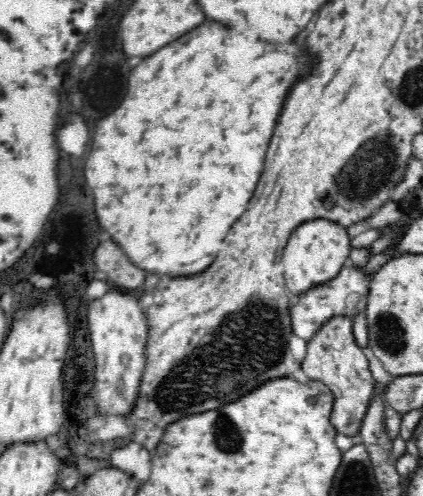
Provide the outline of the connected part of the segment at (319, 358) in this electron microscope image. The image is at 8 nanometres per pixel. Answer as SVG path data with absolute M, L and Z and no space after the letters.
M335 316L314 333L314 337L307 342L301 369L308 379L322 382L333 394L330 421L334 423L337 433L344 435L358 433L362 419L364 419L375 393L375 382L368 370L368 359L354 340L352 317Z

